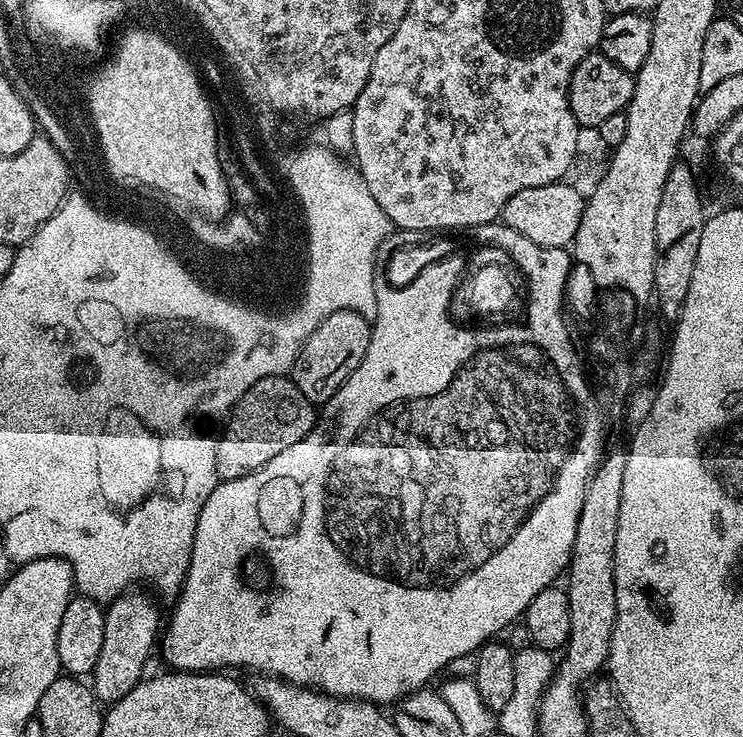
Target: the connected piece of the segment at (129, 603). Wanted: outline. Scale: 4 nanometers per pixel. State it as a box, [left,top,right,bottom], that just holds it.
[90,590,162,705]

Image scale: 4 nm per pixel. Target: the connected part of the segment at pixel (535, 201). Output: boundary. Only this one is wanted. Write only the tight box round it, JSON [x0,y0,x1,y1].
[502,182,585,249]

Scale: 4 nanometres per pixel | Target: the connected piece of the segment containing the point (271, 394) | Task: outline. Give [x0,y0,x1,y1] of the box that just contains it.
[216,375,317,480]

